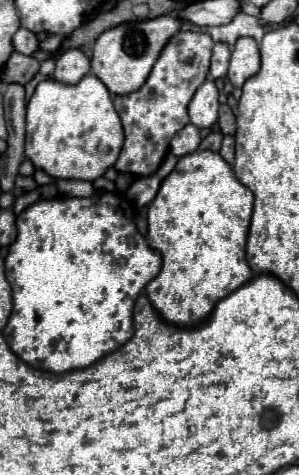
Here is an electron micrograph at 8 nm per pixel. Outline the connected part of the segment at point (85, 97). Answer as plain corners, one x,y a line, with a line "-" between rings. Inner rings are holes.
87,73
79,83
65,85
57,79
45,79
37,85
33,97
27,103
27,141
25,155
33,161
35,167
43,169
51,177
59,179
83,179
95,181
101,177
119,157
121,145
125,141
121,119
113,107
113,97
99,77

